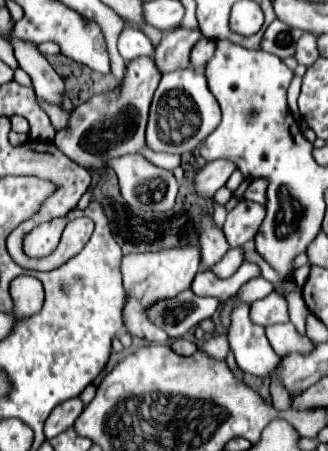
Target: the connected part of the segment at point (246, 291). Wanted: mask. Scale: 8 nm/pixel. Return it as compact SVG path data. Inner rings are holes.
M260 276L260 278L254 278L254 280L246 282L246 284L240 288L238 298L244 300L244 302L248 302L248 304L252 304L252 302L268 296L272 290L274 290L274 286Z

